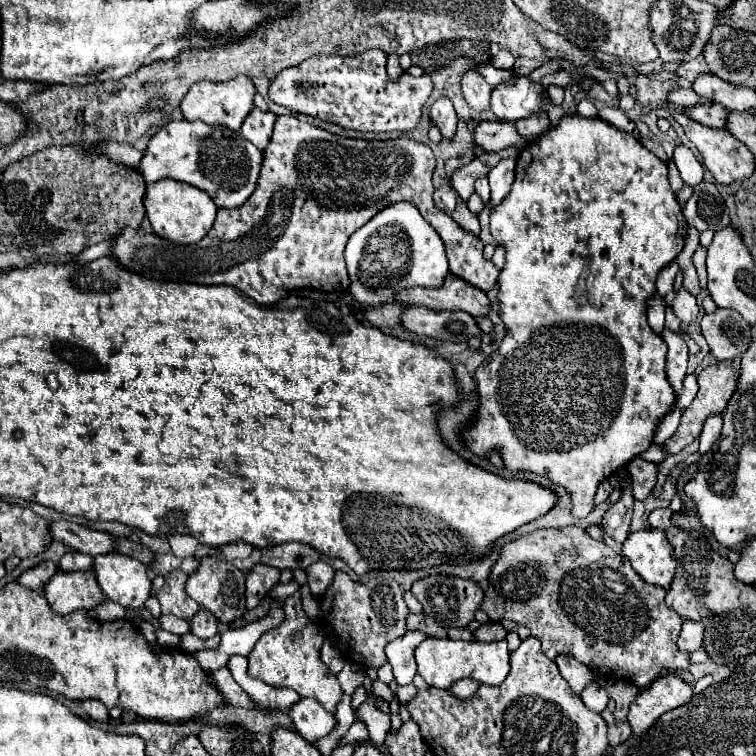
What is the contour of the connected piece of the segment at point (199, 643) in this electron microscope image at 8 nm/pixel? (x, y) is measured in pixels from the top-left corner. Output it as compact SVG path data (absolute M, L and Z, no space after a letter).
M188 633L180 639L180 643L186 653L194 653L198 649L216 649L220 645L220 635L214 635L212 639L196 639L192 633Z

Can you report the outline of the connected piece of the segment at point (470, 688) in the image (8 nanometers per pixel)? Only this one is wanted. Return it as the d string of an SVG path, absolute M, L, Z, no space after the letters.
M460 679L460 681L456 681L448 691L456 697L456 699L470 699L470 695L474 693L474 691L477 691L478 687L480 686L480 683L476 681L476 679Z

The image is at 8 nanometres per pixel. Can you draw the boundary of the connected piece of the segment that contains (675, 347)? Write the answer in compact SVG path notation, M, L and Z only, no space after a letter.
M664 329L662 337L668 345L668 357L666 357L666 375L674 391L678 393L682 389L682 379L686 375L686 365L688 365L688 347L680 339L680 335Z

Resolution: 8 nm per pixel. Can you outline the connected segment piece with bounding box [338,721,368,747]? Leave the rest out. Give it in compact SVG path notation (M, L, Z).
M356 721L356 723L352 723L352 727L348 729L348 733L340 739L338 747L344 747L344 745L354 743L354 741L360 741L360 739L368 739L368 729L366 729L366 725L364 725L362 721Z

